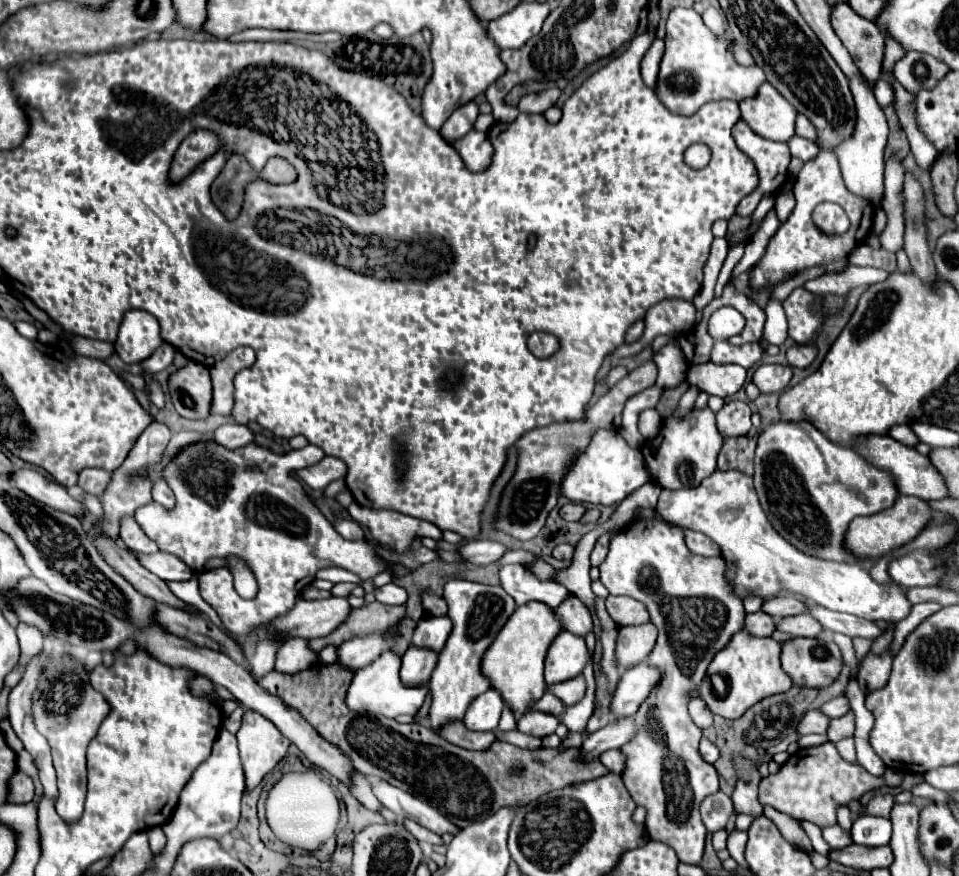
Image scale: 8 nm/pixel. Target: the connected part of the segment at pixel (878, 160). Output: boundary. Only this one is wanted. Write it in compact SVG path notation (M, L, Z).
M851 78L851 92L855 96L855 109L857 115L857 126L855 126L855 134L845 140L835 152L841 164L841 172L843 172L843 180L845 186L861 196L867 198L869 202L873 202L873 206L879 204L879 200L883 198L883 168L885 168L885 144L887 144L887 118L881 110L881 106L877 104L873 92L863 84L861 78Z

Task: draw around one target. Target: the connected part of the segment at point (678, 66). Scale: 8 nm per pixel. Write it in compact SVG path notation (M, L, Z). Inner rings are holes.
M675 8L667 18L665 54L661 60L655 94L667 110L675 114L695 114L705 102L715 98L743 100L753 96L765 74L759 66L739 66L731 52L729 38L715 38L693 8Z

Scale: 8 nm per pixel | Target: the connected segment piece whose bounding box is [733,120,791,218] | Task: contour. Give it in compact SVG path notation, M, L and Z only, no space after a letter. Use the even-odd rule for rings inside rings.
M743 120L735 124L733 138L739 144L739 150L743 150L754 162L761 180L759 186L737 206L737 216L745 218L753 214L759 200L767 192L777 192L787 182L787 166L789 166L791 154L787 144L761 138Z

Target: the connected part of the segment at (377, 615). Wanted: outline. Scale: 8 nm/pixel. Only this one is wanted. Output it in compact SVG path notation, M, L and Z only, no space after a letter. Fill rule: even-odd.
M381 602L365 604L363 608L353 610L349 614L349 618L337 630L333 630L329 636L315 638L309 644L315 652L319 652L327 644L339 646L355 636L367 636L369 632L383 632L389 626L393 626L395 622L399 622L403 616L405 616L405 604L403 606L387 606Z

